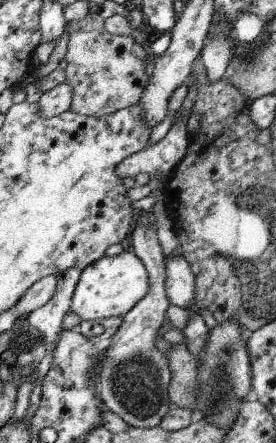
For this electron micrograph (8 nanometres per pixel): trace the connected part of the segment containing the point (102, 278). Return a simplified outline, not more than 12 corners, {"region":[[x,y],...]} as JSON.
{"region":[[136,253],[83,268],[71,310],[80,321],[122,317],[151,290]]}

